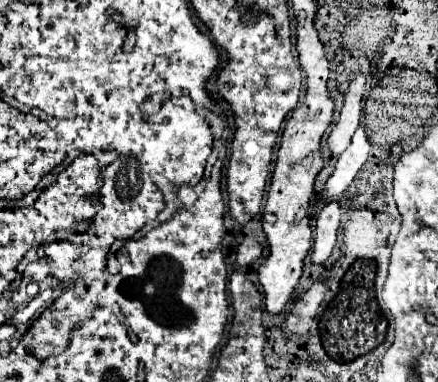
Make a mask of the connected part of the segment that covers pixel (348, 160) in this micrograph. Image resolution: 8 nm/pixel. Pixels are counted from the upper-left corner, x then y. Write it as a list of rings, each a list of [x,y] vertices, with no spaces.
[[[359,127],[351,139],[351,145],[339,155],[335,171],[327,179],[321,199],[329,201],[329,199],[335,199],[337,195],[345,193],[347,187],[351,185],[351,181],[355,179],[355,175],[359,173],[359,169],[363,167],[363,163],[369,159],[369,153],[371,153],[371,143],[369,143],[363,127]]]

